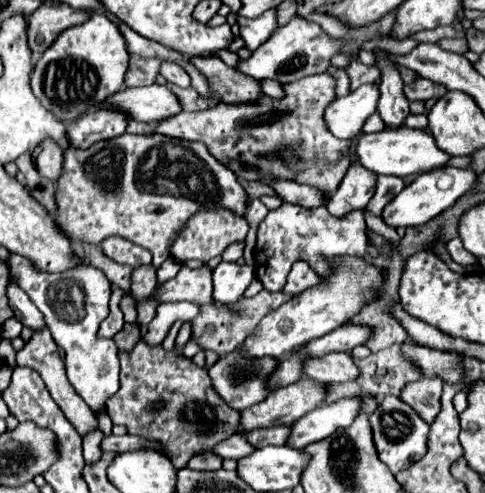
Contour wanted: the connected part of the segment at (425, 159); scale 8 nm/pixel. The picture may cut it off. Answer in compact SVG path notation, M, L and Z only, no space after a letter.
M406 125L364 135L356 147L356 155L358 155L358 161L370 171L378 175L396 175L396 177L426 173L426 171L444 167L452 159L452 155L448 155L436 145L436 139L428 129L410 129Z

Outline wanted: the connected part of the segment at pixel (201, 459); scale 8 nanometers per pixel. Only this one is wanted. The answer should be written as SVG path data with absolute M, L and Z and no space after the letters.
M208 451L208 453L200 453L200 455L192 457L188 467L200 469L200 471L216 471L216 469L222 469L222 459L220 459L220 455L214 455L212 451Z

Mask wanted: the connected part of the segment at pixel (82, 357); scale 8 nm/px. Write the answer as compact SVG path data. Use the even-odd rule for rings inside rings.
M12 255L8 259L8 267L10 275L16 275L20 287L42 311L56 345L66 351L66 373L72 387L96 413L104 407L106 399L118 391L118 373L120 373L118 347L114 339L96 339L100 323L110 313L108 309L110 281L84 257L74 255L72 259L76 265L64 273L38 271L34 263L22 255Z

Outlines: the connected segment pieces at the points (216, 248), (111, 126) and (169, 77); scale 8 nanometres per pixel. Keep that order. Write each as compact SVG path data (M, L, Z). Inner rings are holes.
M200 211L200 215L196 215L196 219L192 219L188 227L184 227L180 239L176 239L176 243L172 245L172 257L180 263L188 259L200 259L202 263L208 263L212 257L220 255L230 243L244 241L246 233L248 223L244 217L232 215L230 211Z
M100 107L84 115L84 119L72 123L72 127L66 127L66 137L74 147L84 149L100 139L112 139L116 135L122 135L128 123L130 123L130 115L126 111Z
M162 61L160 73L164 75L166 81L172 81L172 83L176 83L180 87L188 87L190 85L190 75L174 61Z

